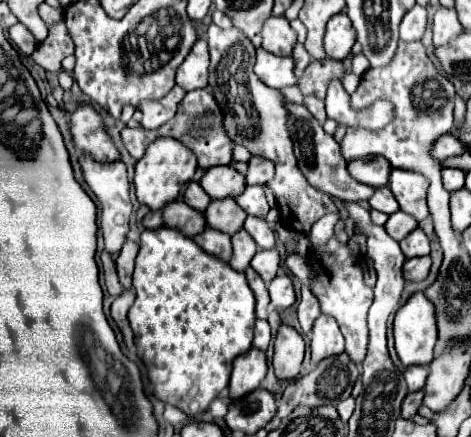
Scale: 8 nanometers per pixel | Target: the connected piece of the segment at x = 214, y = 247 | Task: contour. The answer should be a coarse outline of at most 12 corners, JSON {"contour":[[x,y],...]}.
{"contour":[[206,228],[192,238],[204,252],[222,258],[232,256],[230,236]]}

